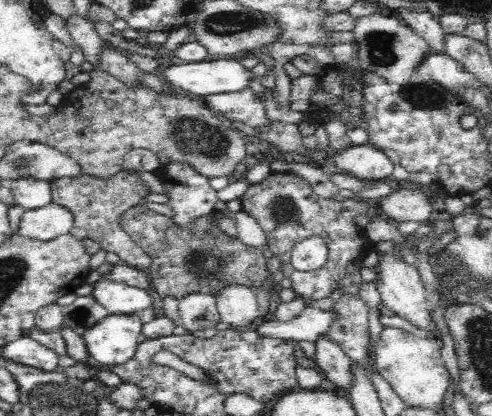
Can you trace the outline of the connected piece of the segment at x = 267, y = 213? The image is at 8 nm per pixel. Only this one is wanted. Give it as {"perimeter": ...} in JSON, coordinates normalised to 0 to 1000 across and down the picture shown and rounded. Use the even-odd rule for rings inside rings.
{"perimeter":[[[591,413],[547,416],[535,435],[510,442],[488,476],[494,510],[518,524],[535,548],[543,575],[543,599],[569,627],[569,651],[579,671],[593,678],[606,714],[628,726],[669,714],[673,700],[697,675],[709,632],[730,632],[746,608],[762,601],[758,579],[746,567],[742,548],[726,538],[726,517],[740,512],[750,526],[774,519],[766,490],[728,478],[648,478],[638,469],[634,445],[616,425]],[[646,565],[669,596],[665,637],[630,654],[610,654],[591,637],[596,591],[618,570]]]}

